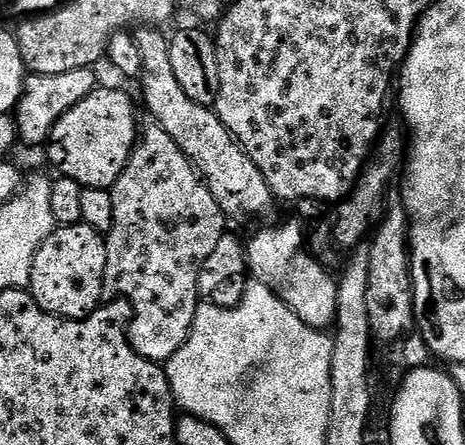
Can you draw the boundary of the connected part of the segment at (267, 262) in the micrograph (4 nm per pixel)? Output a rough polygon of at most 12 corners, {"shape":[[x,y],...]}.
{"shape":[[297,220],[244,243],[252,281],[328,331],[337,278]]}

